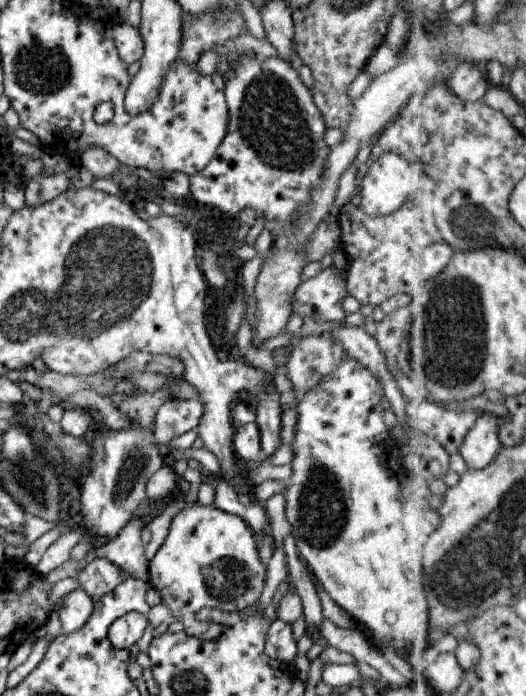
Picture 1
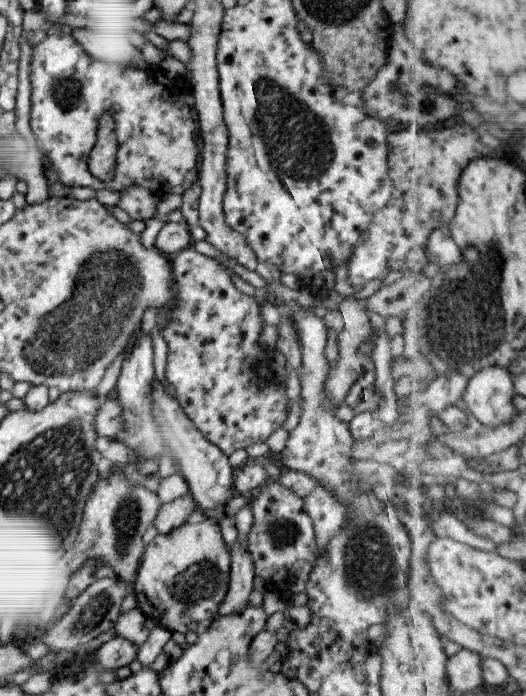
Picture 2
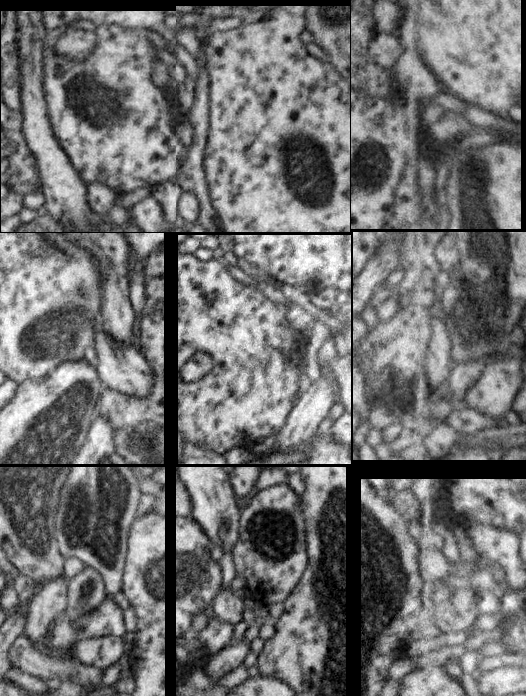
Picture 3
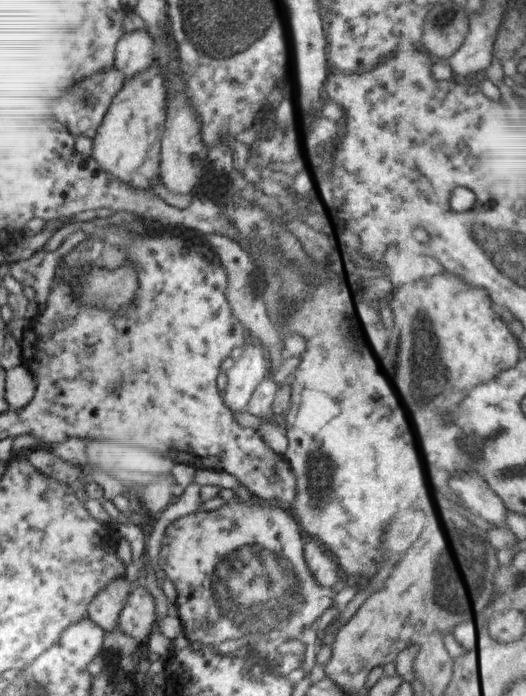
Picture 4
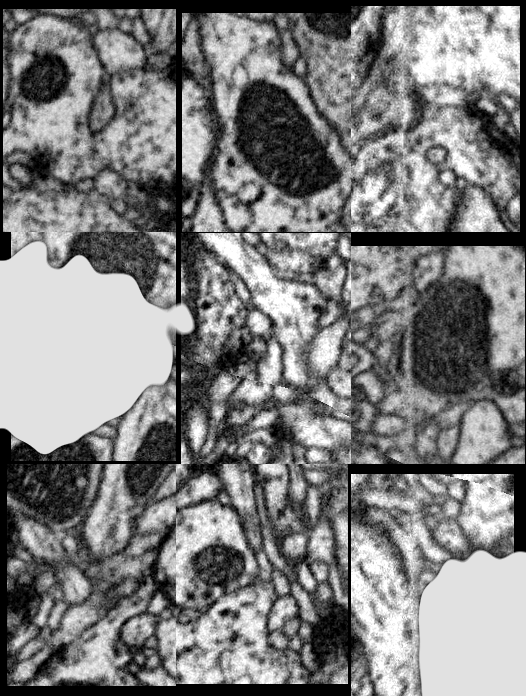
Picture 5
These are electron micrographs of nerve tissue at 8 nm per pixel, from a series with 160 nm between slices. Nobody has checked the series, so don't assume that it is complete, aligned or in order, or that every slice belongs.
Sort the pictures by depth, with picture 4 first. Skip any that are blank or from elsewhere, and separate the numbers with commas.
4, 1, 5, 2, 3

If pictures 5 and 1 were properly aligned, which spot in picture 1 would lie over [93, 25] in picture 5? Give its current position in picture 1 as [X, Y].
[99, 19]

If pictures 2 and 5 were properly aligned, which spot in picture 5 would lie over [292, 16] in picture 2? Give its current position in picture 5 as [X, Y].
[293, 36]

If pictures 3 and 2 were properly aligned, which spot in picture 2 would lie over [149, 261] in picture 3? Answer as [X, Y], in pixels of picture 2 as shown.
[164, 270]

